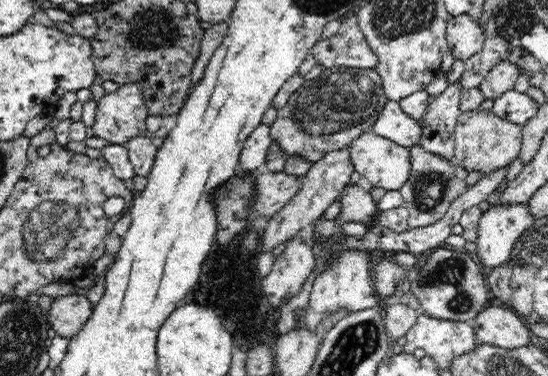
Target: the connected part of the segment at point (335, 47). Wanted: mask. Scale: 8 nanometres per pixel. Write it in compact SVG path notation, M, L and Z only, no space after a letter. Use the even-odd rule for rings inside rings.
M356 16L340 20L339 33L329 39L321 39L310 51L323 67L349 67L373 69L378 59L370 49L364 34L358 27Z

